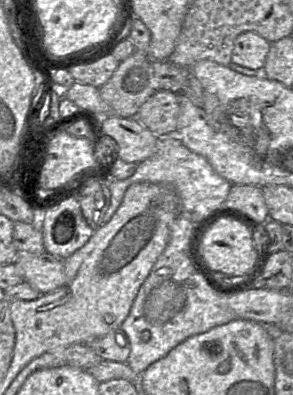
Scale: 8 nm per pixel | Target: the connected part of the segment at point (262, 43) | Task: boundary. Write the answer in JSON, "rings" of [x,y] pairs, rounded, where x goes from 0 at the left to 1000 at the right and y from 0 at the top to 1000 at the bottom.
{"rings":[[[874,81],[816,86],[788,139],[788,157],[863,177],[894,175],[925,109]]]}

